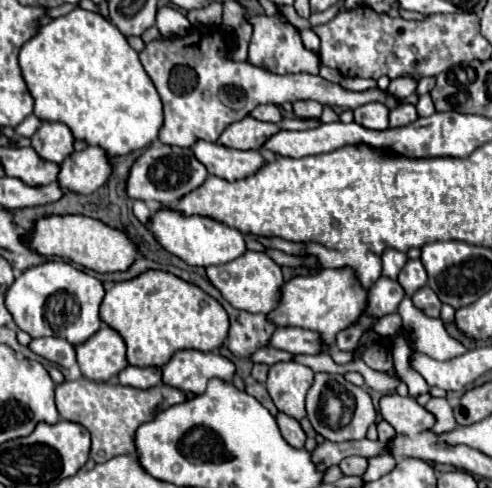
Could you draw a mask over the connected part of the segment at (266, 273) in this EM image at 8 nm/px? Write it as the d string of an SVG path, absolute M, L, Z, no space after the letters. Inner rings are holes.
M246 251L244 257L238 257L236 261L224 263L224 265L212 265L206 267L206 275L210 283L222 293L222 297L236 309L248 311L248 313L268 313L278 305L280 299L280 285L284 283L280 265L268 257L266 253ZM268 283L268 289L264 289Z

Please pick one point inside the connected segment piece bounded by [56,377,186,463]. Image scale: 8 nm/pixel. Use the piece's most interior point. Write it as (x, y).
(112, 413)

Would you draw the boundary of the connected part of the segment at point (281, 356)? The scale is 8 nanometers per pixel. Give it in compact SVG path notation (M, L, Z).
M262 347L262 349L256 349L250 357L248 357L252 363L266 363L266 365L274 365L274 363L280 363L280 361L292 361L292 355L290 353L284 353L280 349L268 349L268 347Z

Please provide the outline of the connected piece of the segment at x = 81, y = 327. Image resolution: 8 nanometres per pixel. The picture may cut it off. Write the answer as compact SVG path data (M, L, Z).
M58 259L26 269L8 289L6 307L14 317L14 323L30 337L60 337L72 345L80 345L88 341L102 325L98 315L102 297L104 287L94 275Z

